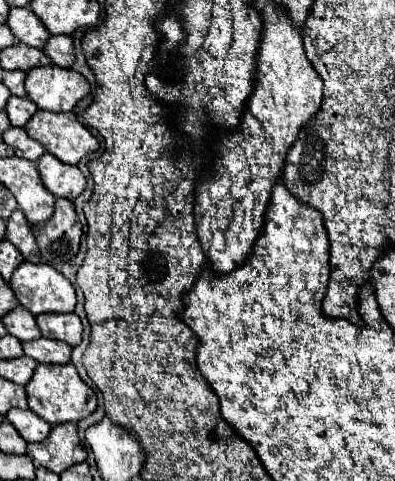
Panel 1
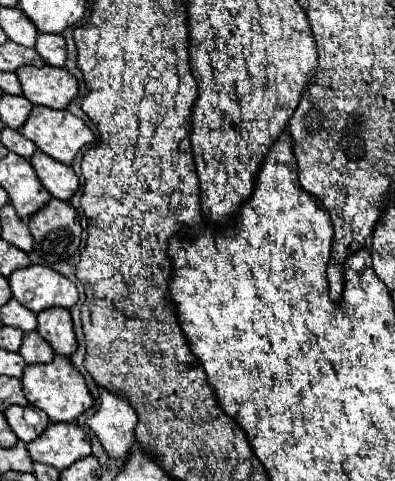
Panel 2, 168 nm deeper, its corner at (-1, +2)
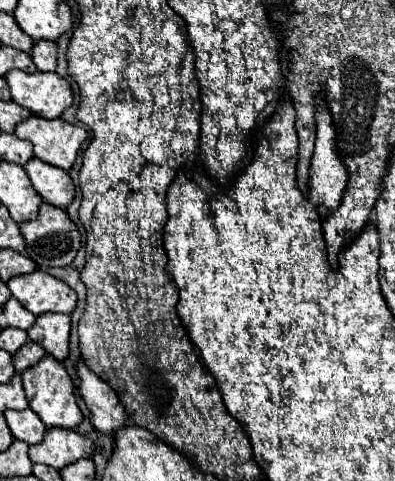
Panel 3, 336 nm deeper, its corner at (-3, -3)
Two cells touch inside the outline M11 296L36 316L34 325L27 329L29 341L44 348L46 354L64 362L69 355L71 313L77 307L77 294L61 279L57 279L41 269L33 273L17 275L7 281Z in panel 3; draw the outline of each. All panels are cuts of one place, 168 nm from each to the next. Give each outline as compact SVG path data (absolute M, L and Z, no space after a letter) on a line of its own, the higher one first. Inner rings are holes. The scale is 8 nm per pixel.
M41 269L7 281L11 296L34 316L53 312L68 314L77 307L77 294L61 279Z
M48 312L36 316L27 335L29 341L42 346L46 354L64 362L69 355L70 328L71 315Z

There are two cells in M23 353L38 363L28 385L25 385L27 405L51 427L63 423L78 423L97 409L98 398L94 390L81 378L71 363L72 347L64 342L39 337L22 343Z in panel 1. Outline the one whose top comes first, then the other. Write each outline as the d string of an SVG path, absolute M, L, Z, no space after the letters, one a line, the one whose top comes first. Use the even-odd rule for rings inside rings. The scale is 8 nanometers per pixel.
M39 337L22 343L23 353L37 363L63 365L71 359L72 347L64 342Z
M71 361L63 365L38 363L31 380L24 388L28 408L51 427L63 423L78 423L98 408L97 395L81 380Z

